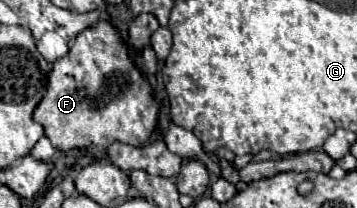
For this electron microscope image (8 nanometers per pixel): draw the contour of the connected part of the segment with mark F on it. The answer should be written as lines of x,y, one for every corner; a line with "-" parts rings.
98,21
94,27
82,31
72,43
68,55
58,59
48,75
48,91
44,99
34,109
34,121
46,131
46,137
58,151
84,149
90,145
110,147
110,143
120,141
134,147
144,145
156,123
158,123
160,103
152,95
148,79
132,65
126,43
120,39
118,31
108,21

